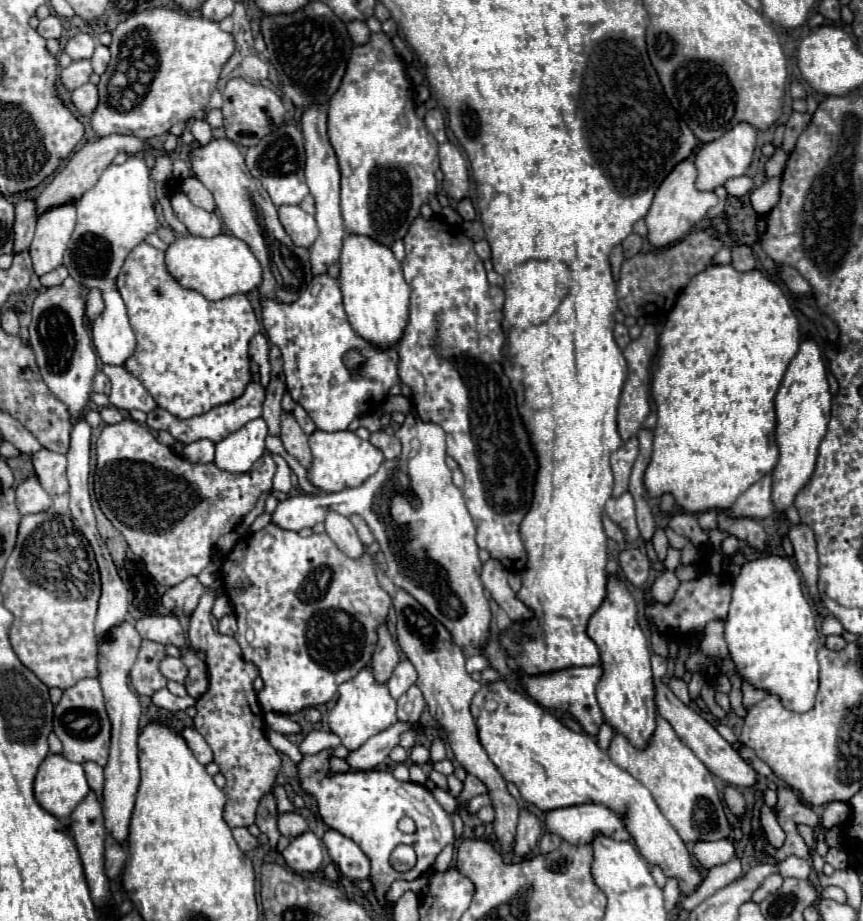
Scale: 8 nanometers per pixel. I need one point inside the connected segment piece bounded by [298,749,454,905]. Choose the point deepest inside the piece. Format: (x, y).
(366, 806)

